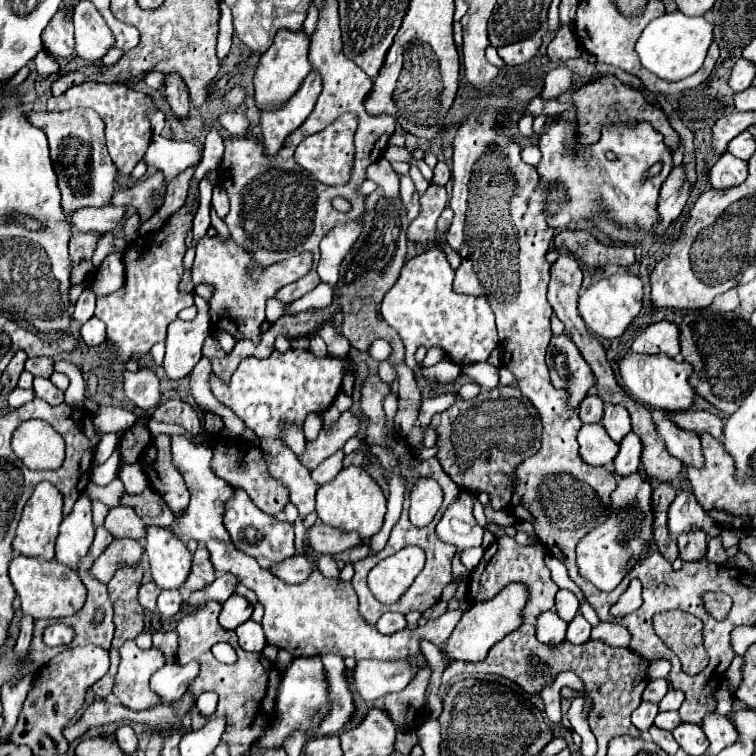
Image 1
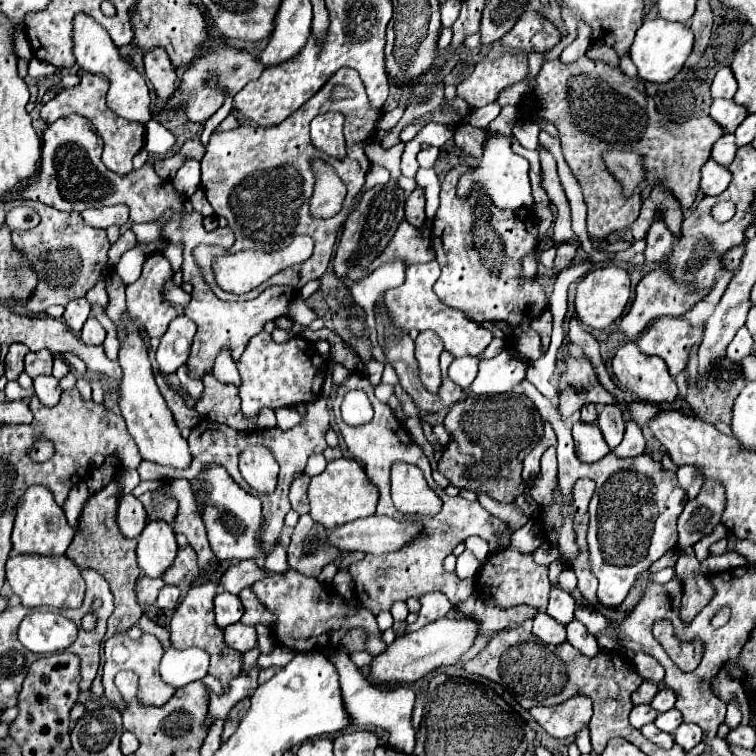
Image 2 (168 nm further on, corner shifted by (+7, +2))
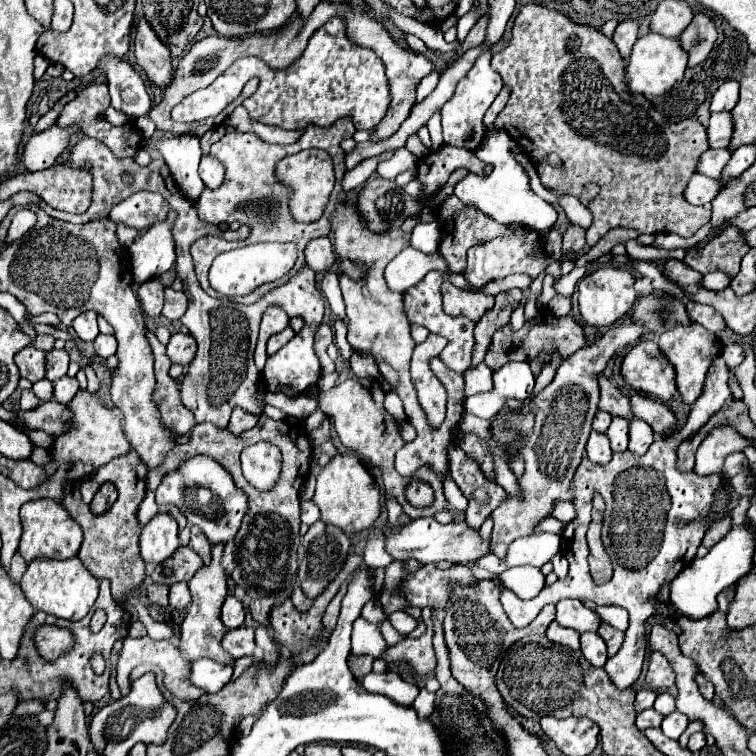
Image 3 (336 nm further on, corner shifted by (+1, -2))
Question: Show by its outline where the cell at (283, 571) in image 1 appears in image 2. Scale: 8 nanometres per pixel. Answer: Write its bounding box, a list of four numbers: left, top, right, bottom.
[220,560,266,594]

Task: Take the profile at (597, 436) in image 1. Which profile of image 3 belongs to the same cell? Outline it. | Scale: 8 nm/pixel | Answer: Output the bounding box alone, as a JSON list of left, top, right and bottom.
[586,430,612,464]

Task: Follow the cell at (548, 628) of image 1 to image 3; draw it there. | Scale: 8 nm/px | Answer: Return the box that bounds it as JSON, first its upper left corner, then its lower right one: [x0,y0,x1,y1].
[546,622,580,650]

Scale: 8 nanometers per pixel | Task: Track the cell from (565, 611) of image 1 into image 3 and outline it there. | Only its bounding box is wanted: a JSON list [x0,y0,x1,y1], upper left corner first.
[556,600,600,632]

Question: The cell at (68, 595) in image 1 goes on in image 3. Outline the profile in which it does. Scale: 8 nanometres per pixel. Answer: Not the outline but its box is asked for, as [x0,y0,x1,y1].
[22,558,100,620]

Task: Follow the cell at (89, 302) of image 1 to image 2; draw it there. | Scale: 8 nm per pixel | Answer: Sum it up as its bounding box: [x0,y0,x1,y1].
[62,298,90,332]

